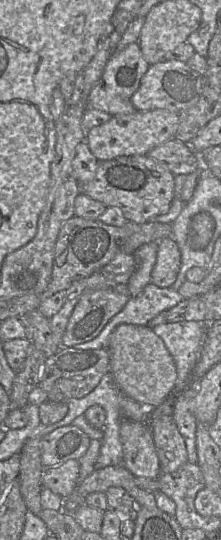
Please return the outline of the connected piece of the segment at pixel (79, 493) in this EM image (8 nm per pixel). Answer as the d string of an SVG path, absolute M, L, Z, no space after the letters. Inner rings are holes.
M123 465L95 469L76 486L73 494L65 499L65 510L72 512L92 492L106 492L110 487L132 489L135 486L151 492L157 492L159 490L157 478L136 477Z

